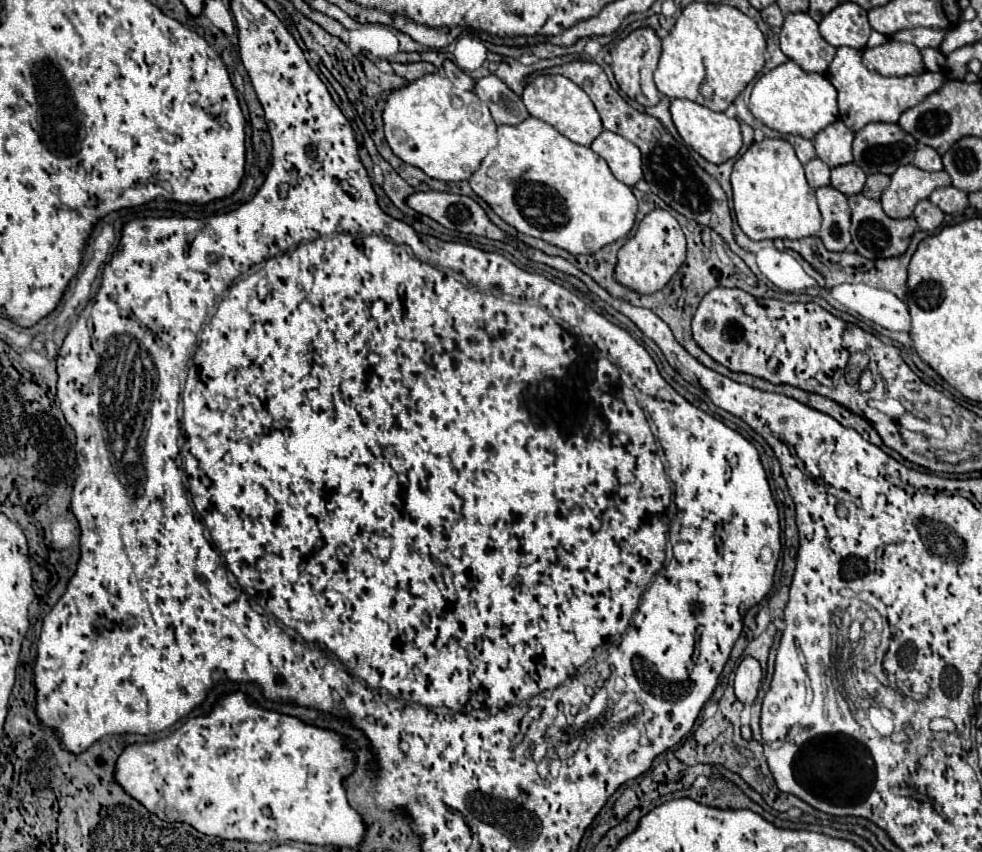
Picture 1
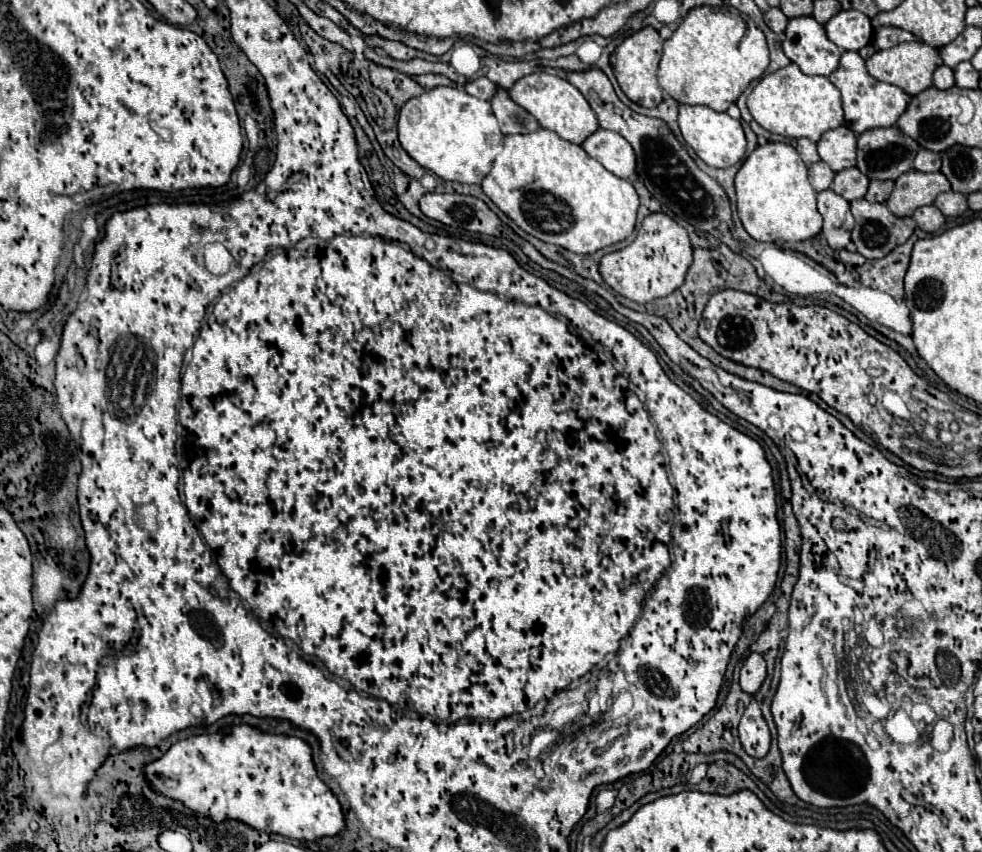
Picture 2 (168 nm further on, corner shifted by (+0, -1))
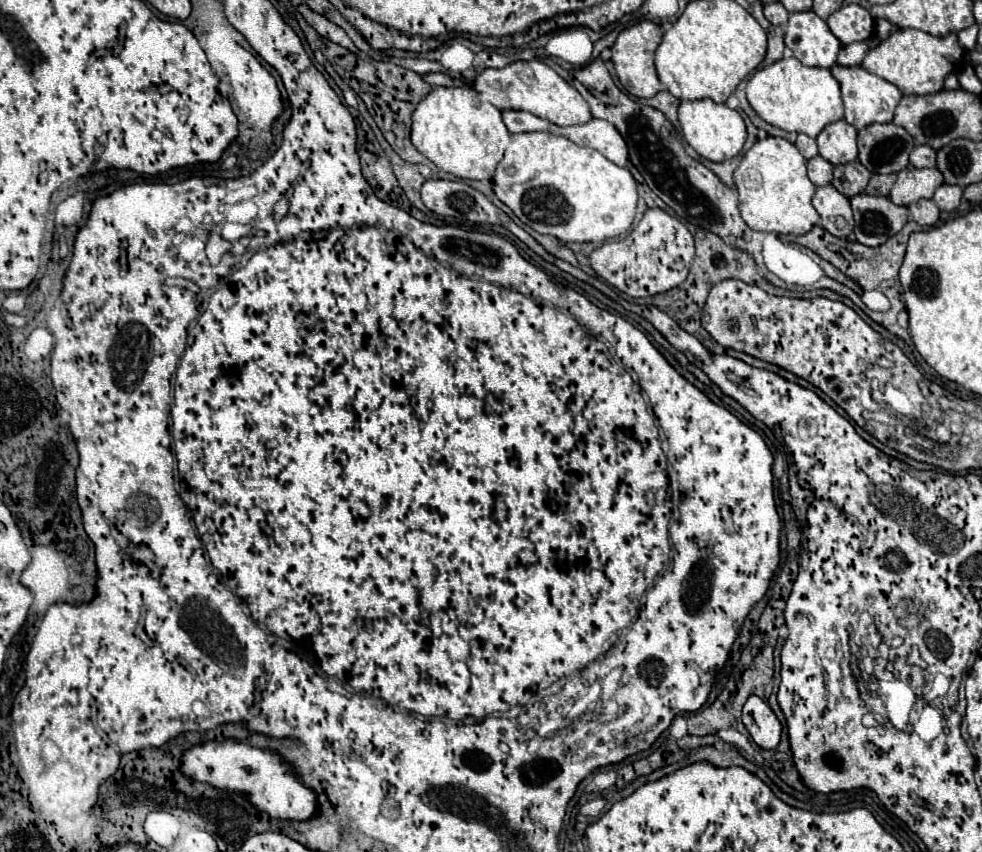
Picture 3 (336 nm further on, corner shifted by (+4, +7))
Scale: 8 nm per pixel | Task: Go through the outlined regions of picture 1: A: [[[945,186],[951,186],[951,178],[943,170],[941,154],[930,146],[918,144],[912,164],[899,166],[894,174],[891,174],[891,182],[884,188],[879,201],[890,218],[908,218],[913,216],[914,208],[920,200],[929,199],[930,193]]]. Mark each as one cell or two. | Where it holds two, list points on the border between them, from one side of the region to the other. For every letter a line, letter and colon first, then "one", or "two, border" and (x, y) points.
A: two, border (911, 165), (926, 171), (942, 170)

